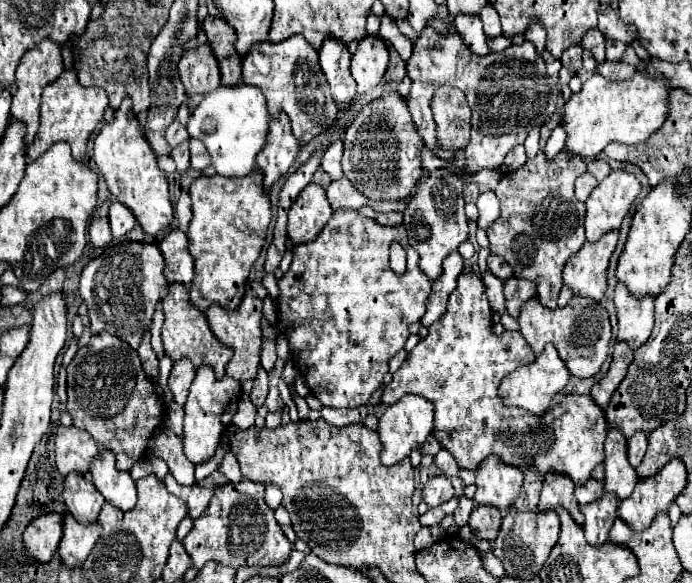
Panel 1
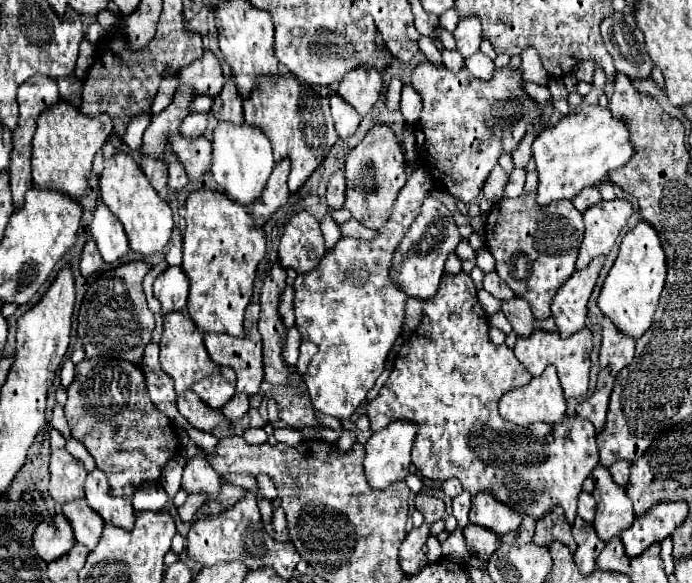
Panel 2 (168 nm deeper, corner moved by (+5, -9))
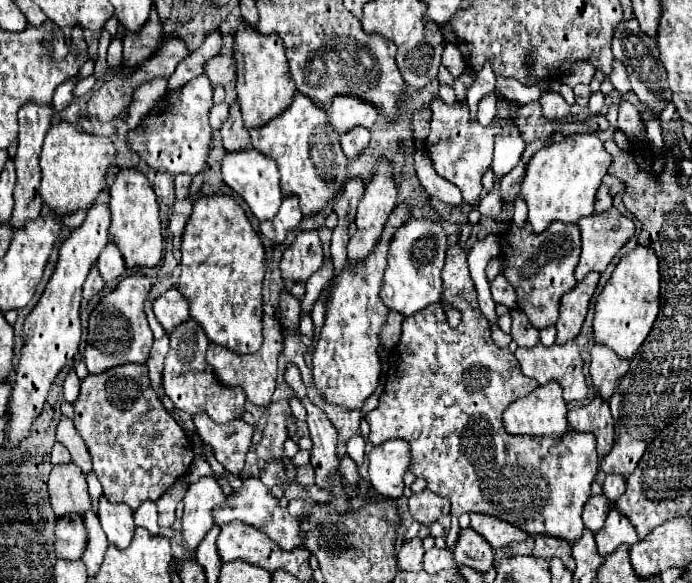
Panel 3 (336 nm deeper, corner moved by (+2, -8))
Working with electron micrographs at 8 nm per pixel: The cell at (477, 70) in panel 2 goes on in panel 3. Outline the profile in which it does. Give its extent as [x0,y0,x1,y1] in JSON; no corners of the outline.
[478,96,496,126]

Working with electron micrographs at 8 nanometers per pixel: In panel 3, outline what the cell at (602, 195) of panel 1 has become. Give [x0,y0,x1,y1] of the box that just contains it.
[576,208,636,282]

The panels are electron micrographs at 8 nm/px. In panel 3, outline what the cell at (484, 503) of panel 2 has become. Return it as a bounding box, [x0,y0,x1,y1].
[470,516,528,550]

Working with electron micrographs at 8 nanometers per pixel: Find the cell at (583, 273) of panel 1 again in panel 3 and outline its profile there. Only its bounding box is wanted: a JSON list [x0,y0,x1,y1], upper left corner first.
[556,274,600,344]

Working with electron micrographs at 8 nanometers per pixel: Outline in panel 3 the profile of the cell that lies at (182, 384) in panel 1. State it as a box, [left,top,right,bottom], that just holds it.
[194,416,254,476]

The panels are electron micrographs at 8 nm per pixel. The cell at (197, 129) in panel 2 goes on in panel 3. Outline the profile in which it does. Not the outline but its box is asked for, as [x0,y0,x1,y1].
[210,102,230,130]

